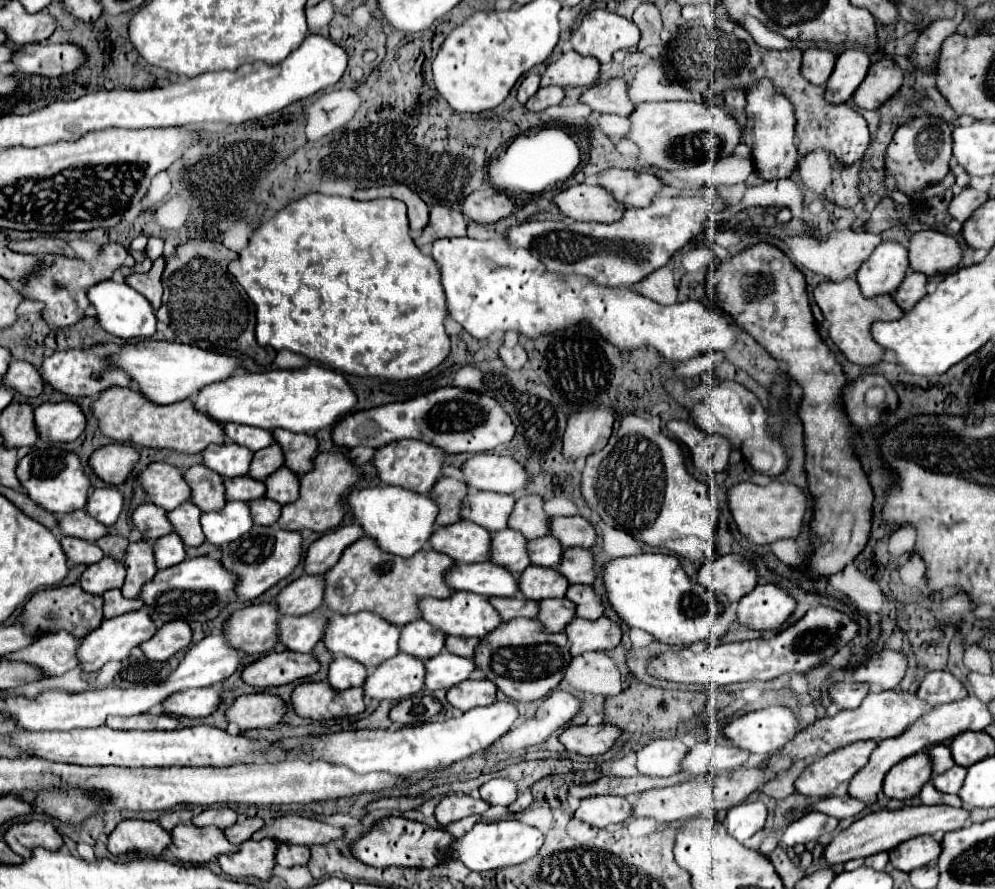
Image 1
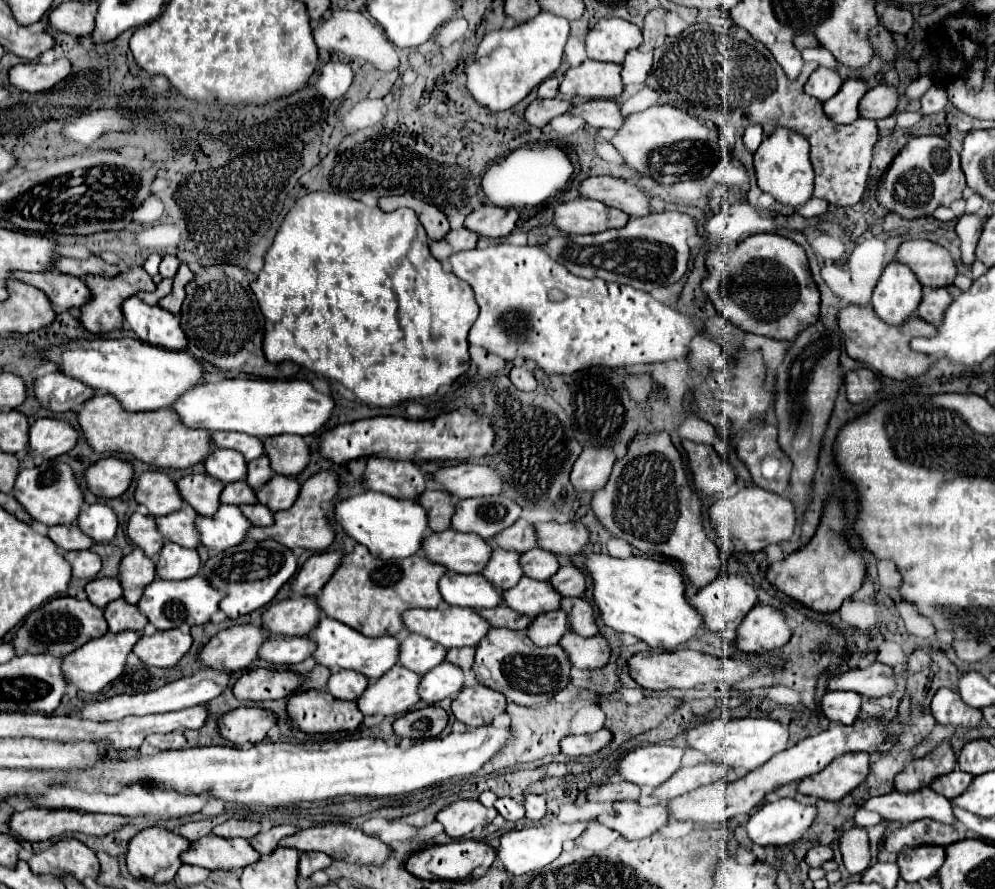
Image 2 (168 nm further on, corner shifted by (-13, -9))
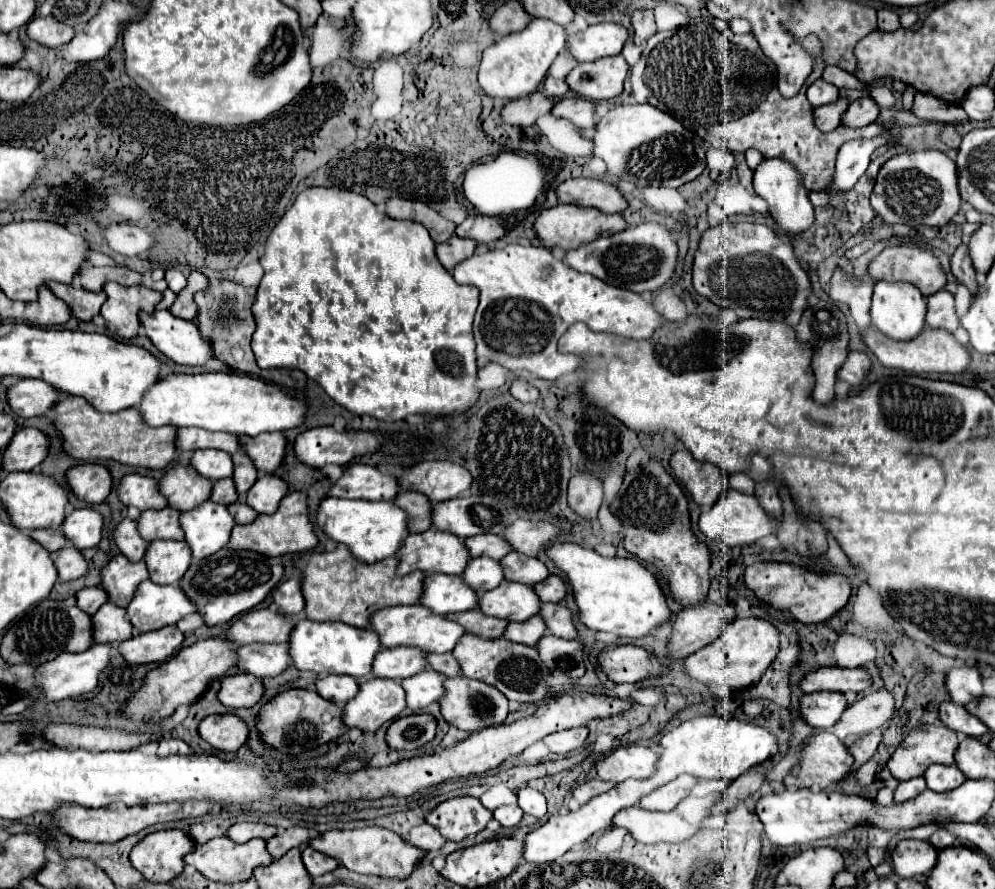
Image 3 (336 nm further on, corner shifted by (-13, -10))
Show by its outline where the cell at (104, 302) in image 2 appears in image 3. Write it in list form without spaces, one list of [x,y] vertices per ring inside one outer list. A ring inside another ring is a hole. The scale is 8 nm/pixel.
[[[119,283],[105,285],[107,301],[101,307],[101,315],[107,319],[109,331],[121,339],[133,339],[139,333],[139,313],[155,311],[155,305],[163,299],[163,293],[143,285],[123,287]]]

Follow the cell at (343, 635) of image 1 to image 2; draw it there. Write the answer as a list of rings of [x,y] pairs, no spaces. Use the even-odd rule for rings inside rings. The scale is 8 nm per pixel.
[[[323,616],[319,620],[319,624],[315,626],[315,630],[309,632],[309,638],[317,642],[317,650],[313,652],[313,658],[327,666],[329,670],[341,670],[341,668],[349,668],[355,672],[365,674],[371,682],[375,682],[377,678],[381,678],[387,670],[391,670],[391,666],[395,666],[399,662],[399,640],[393,636],[381,636],[381,638],[369,638],[359,634],[357,630],[341,624],[339,620],[333,620],[329,616]]]

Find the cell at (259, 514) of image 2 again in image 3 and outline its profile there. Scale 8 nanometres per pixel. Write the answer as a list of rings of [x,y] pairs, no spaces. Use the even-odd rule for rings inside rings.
[[[231,503],[231,505],[227,505],[227,511],[235,519],[235,523],[241,523],[241,525],[251,523],[251,519],[257,517],[257,513],[251,511],[251,507],[245,505],[245,503]]]

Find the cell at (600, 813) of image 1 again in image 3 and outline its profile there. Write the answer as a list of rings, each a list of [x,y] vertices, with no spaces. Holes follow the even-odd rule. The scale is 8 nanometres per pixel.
[[[719,791],[709,793],[705,797],[695,797],[689,795],[685,797],[673,811],[669,813],[659,813],[659,811],[645,811],[641,807],[627,807],[623,811],[619,811],[613,819],[615,827],[625,827],[629,829],[629,833],[639,839],[641,843],[679,843],[683,839],[693,837],[697,831],[701,831],[703,821],[711,815],[711,809],[719,803]]]

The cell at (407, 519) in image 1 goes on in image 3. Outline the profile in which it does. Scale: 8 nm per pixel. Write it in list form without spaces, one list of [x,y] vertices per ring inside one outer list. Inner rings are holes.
[[[325,497],[317,509],[317,525],[335,543],[345,545],[361,563],[375,563],[395,555],[407,535],[407,513],[393,501],[359,501]]]

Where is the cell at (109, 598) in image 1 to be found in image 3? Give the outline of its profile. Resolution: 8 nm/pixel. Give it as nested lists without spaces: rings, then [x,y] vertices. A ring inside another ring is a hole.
[[[111,601],[99,607],[99,611],[91,617],[91,623],[93,623],[93,643],[125,641],[133,637],[133,629],[131,623],[127,623],[125,611]]]

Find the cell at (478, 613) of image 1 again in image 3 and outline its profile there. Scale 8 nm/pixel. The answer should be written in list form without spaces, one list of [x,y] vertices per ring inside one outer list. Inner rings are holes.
[[[405,605],[405,607],[385,607],[371,615],[371,629],[379,635],[381,649],[391,649],[399,645],[419,647],[423,653],[447,653],[455,647],[459,637],[465,633],[463,627],[449,621],[443,615],[435,615],[427,611],[427,607],[419,605]]]

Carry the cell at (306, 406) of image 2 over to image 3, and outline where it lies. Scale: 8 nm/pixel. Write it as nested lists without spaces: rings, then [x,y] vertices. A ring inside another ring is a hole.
[[[173,373],[151,385],[143,403],[137,405],[149,427],[201,427],[207,431],[227,431],[233,435],[259,435],[265,431],[287,431],[299,427],[305,419],[305,403],[289,397],[279,385],[241,373]]]

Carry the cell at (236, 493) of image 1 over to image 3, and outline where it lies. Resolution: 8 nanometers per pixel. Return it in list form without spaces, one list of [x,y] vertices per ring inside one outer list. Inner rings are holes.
[[[219,479],[213,483],[213,491],[209,495],[209,499],[213,503],[221,503],[221,505],[229,505],[229,503],[235,503],[239,499],[237,491],[235,491],[235,485],[231,479]]]

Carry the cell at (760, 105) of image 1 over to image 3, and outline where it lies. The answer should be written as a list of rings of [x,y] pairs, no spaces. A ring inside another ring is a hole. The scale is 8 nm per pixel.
[[[765,159],[755,171],[753,187],[755,187],[755,193],[767,201],[769,215],[783,231],[791,235],[799,235],[813,225],[813,205],[807,197],[809,191],[803,187],[801,177],[791,163],[785,163],[783,159]]]

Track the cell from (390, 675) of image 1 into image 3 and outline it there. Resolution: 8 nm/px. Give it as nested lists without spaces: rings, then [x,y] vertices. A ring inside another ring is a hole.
[[[371,679],[359,687],[359,693],[343,707],[345,727],[355,727],[361,733],[377,731],[385,721],[391,721],[405,709],[405,693],[399,681],[393,679]]]

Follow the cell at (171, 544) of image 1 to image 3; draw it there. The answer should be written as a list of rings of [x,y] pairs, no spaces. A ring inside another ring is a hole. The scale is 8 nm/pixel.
[[[151,541],[145,551],[149,579],[157,585],[177,583],[191,563],[191,551],[185,541]]]

